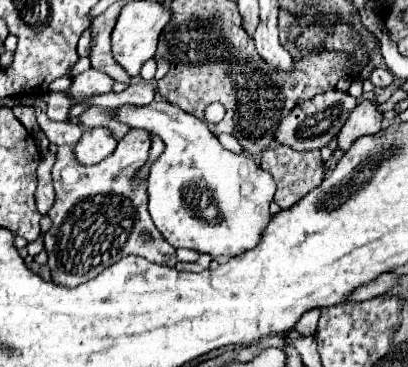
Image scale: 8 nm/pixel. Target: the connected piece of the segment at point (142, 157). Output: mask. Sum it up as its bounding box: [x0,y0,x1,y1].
[34,100,178,286]

